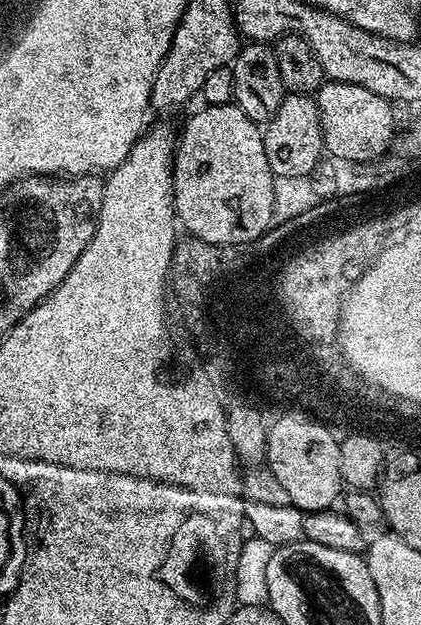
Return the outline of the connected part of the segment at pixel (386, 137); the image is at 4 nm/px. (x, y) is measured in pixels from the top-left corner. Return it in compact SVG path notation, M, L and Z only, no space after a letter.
M326 80L316 91L315 100L321 121L324 152L334 160L367 163L382 154L383 157L390 150L395 133L395 117L390 100L356 83L335 80Z

